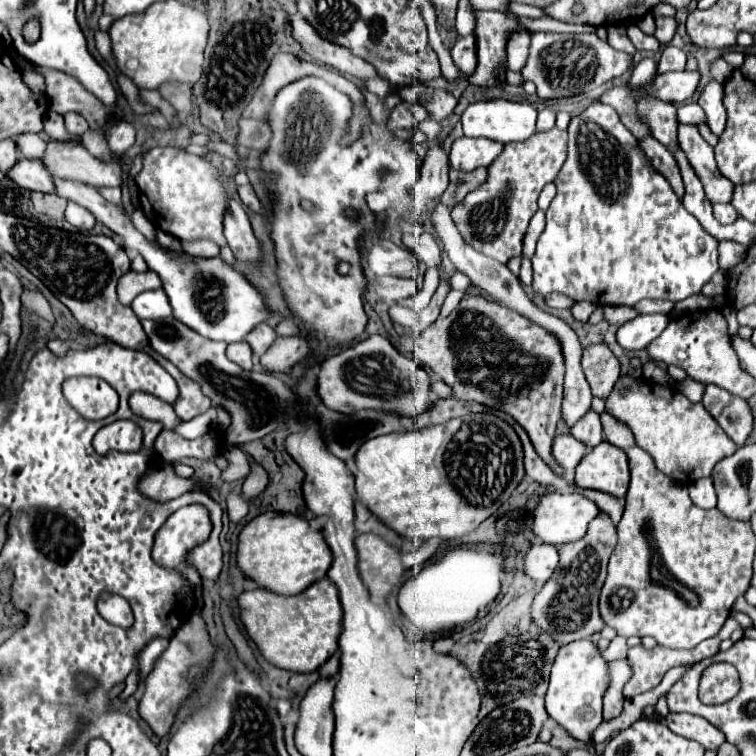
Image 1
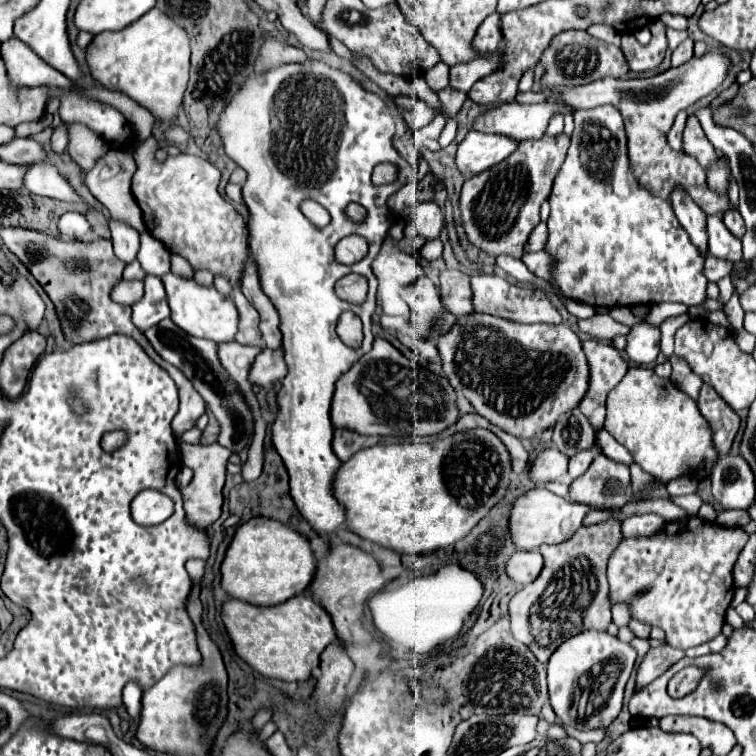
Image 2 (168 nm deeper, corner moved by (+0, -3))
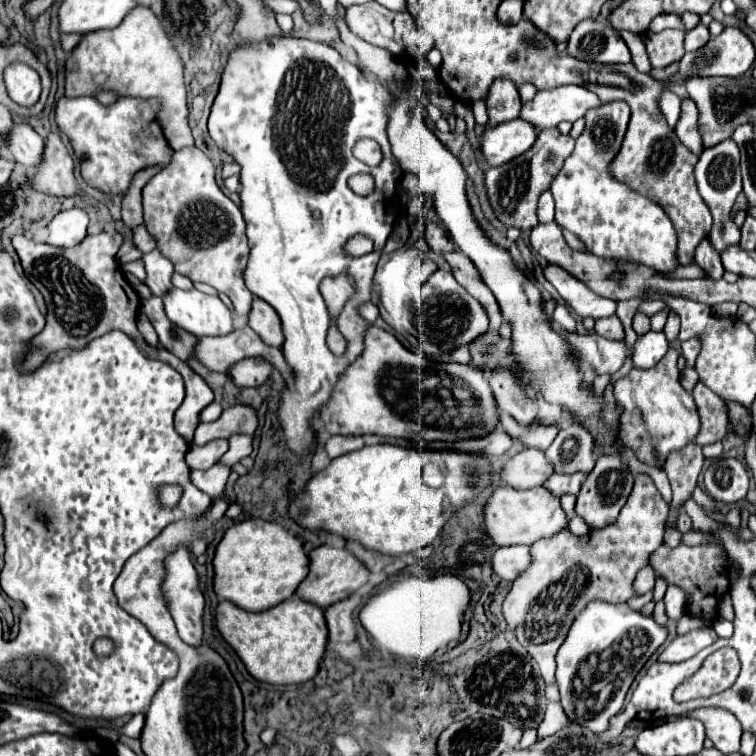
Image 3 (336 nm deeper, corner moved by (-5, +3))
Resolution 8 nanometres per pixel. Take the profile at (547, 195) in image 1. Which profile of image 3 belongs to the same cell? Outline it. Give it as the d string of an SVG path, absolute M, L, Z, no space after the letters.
M544 192L540 196L540 202L538 202L538 220L540 222L552 222L554 220L554 200L552 200L550 192Z

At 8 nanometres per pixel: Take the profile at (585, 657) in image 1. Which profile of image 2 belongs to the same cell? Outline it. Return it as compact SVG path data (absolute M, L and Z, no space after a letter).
M583 630L565 640L549 658L547 682L549 698L557 718L579 730L607 730L619 716L625 684L635 664L635 650L607 630Z

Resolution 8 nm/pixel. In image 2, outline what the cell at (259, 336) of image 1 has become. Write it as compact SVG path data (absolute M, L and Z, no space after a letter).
M151 136L139 144L139 148L135 150L135 160L137 160L137 172L133 176L133 196L139 208L143 210L143 220L149 234L157 238L159 242L163 242L171 254L183 256L193 266L193 270L209 270L213 276L227 278L233 286L231 298L239 312L239 326L237 326L239 330L235 334L235 340L249 346L263 346L261 332L257 328L257 320L259 320L257 310L247 302L247 298L241 294L241 288L239 288L241 274L247 262L247 228L241 214L225 198L221 198L217 190L219 178L221 178L219 170L205 158L193 156L193 154L179 154L175 158L169 156L165 162L159 164L155 162L155 156L151 152Z

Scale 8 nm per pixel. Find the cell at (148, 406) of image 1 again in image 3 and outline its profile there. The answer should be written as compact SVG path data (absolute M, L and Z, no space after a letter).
M232 406L222 412L222 416L210 424L200 424L194 434L194 444L206 444L214 438L228 438L236 434L254 434L258 426L256 412L250 406Z

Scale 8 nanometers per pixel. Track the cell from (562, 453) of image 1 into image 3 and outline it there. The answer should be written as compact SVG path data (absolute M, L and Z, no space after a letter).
M526 448L524 452L516 454L502 470L504 484L512 488L534 488L542 486L546 478L554 474L550 462L546 462L546 454L538 448Z

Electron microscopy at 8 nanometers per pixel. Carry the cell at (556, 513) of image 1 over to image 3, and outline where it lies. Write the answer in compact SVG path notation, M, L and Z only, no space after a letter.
M512 486L496 488L486 504L486 534L498 546L512 544L534 544L540 538L552 536L564 528L568 528L568 516L560 504L560 498L554 498L550 490L544 486L536 486L530 490L514 490Z

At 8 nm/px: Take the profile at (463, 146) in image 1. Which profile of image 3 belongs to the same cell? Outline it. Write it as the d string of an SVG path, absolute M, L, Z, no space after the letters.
M516 118L490 126L480 136L480 152L488 166L502 166L504 162L524 154L536 140L538 132L532 124Z

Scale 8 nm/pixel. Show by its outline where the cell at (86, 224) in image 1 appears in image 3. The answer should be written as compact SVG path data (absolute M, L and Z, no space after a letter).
M80 208L62 210L54 216L54 220L48 224L48 244L70 248L84 240L88 228L88 214Z

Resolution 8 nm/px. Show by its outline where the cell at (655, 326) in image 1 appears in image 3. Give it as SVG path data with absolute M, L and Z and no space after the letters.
M646 332L642 336L638 336L636 344L634 344L634 354L632 354L632 362L636 368L652 368L658 360L664 358L668 350L668 340L664 336L664 332Z

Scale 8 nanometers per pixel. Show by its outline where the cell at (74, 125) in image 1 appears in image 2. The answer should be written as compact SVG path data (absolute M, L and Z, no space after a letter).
M59 124L57 128L55 128L55 132L53 132L53 136L51 136L51 150L55 152L55 154L63 154L65 152L65 148L67 148L67 132L65 132L65 124Z

